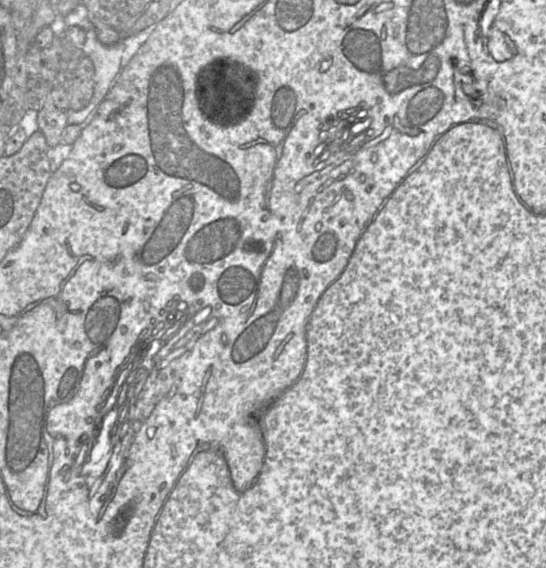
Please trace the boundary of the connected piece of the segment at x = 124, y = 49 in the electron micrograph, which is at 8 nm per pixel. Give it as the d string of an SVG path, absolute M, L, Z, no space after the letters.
M151 25L137 34L121 38L119 42L111 46L105 46L98 40L96 29L88 29L85 31L86 39L82 50L85 56L91 59L95 68L94 92L89 104L86 107L79 111L71 111L69 113L67 117L68 124L79 125L92 111L95 111L91 121L93 120L98 107L103 102L118 77L121 75L123 69L127 66L128 62L136 54L139 48L145 43L151 33L154 31L154 28L155 25Z

